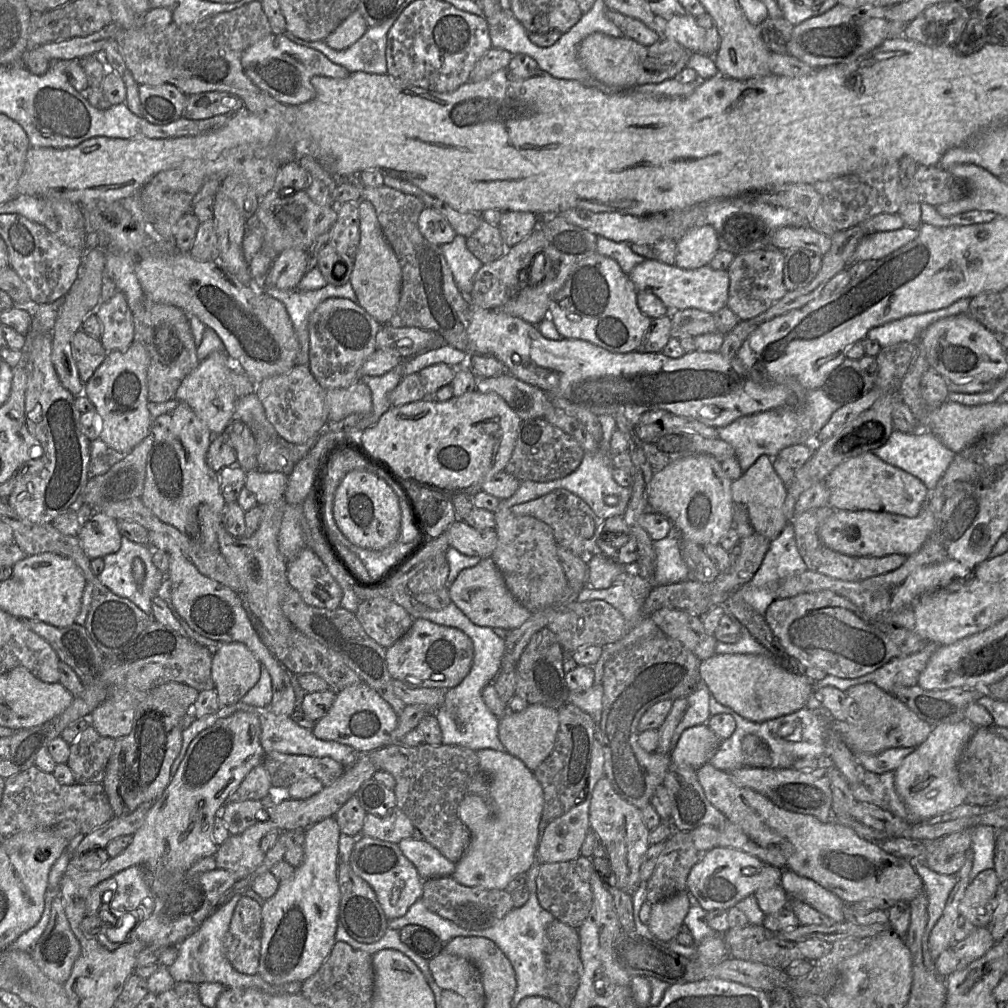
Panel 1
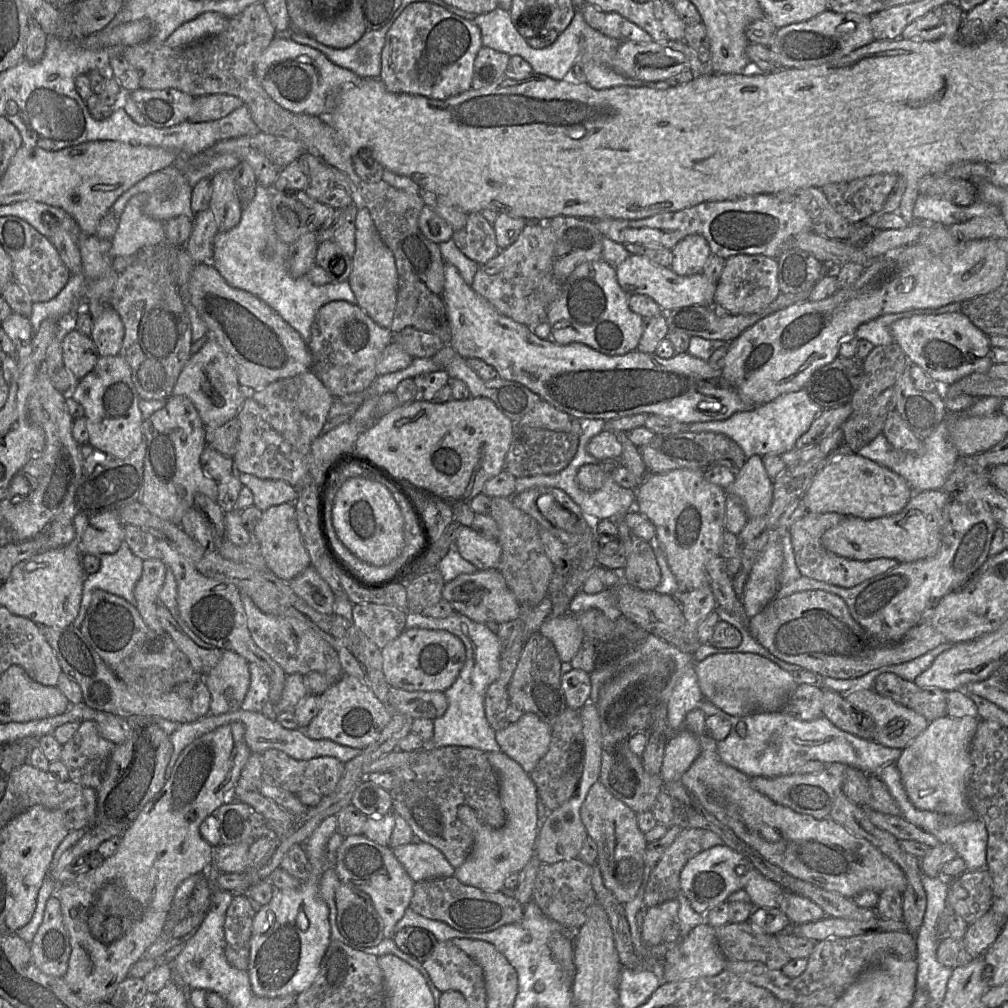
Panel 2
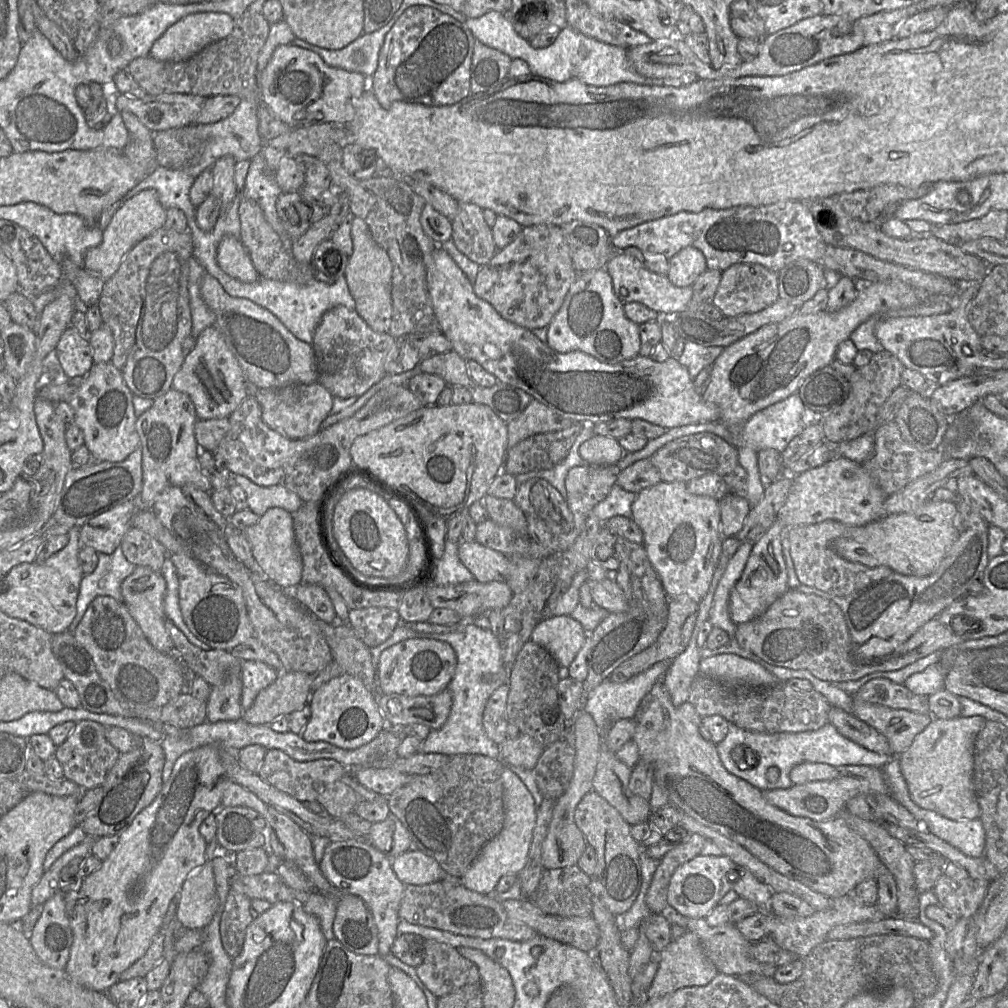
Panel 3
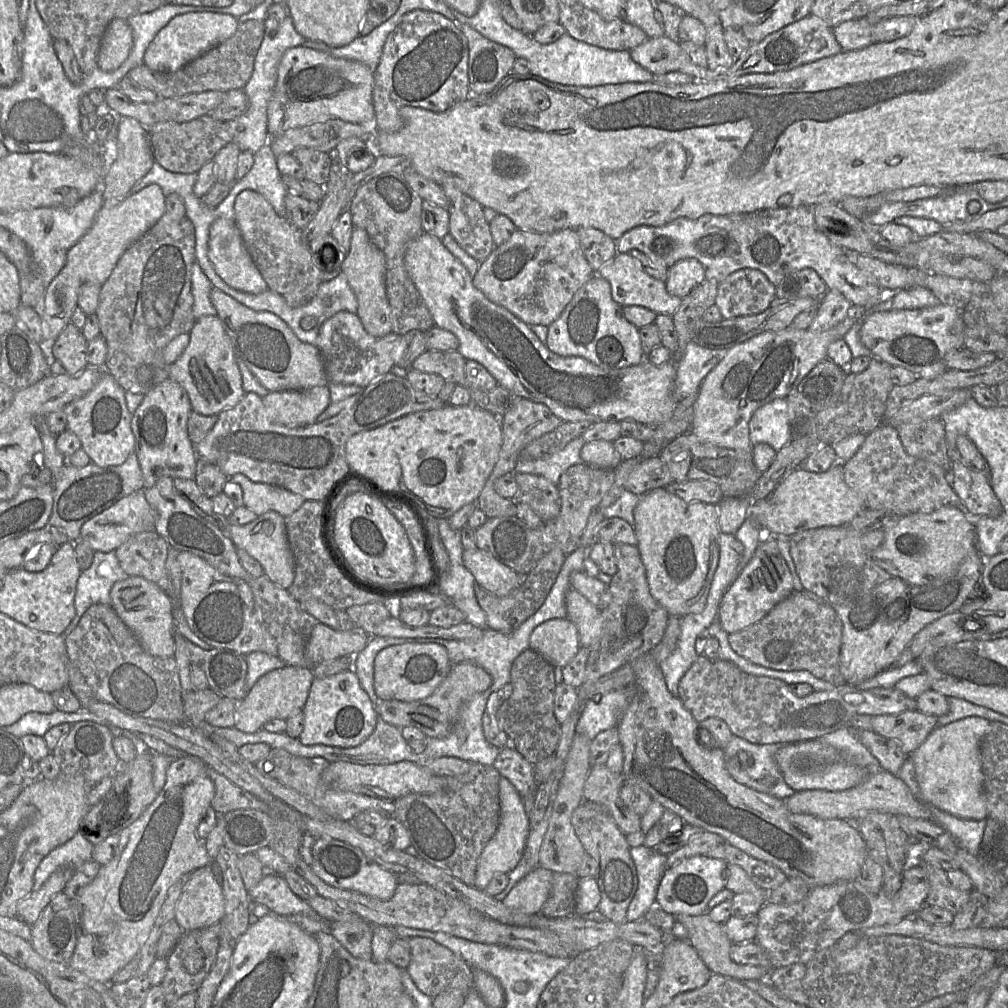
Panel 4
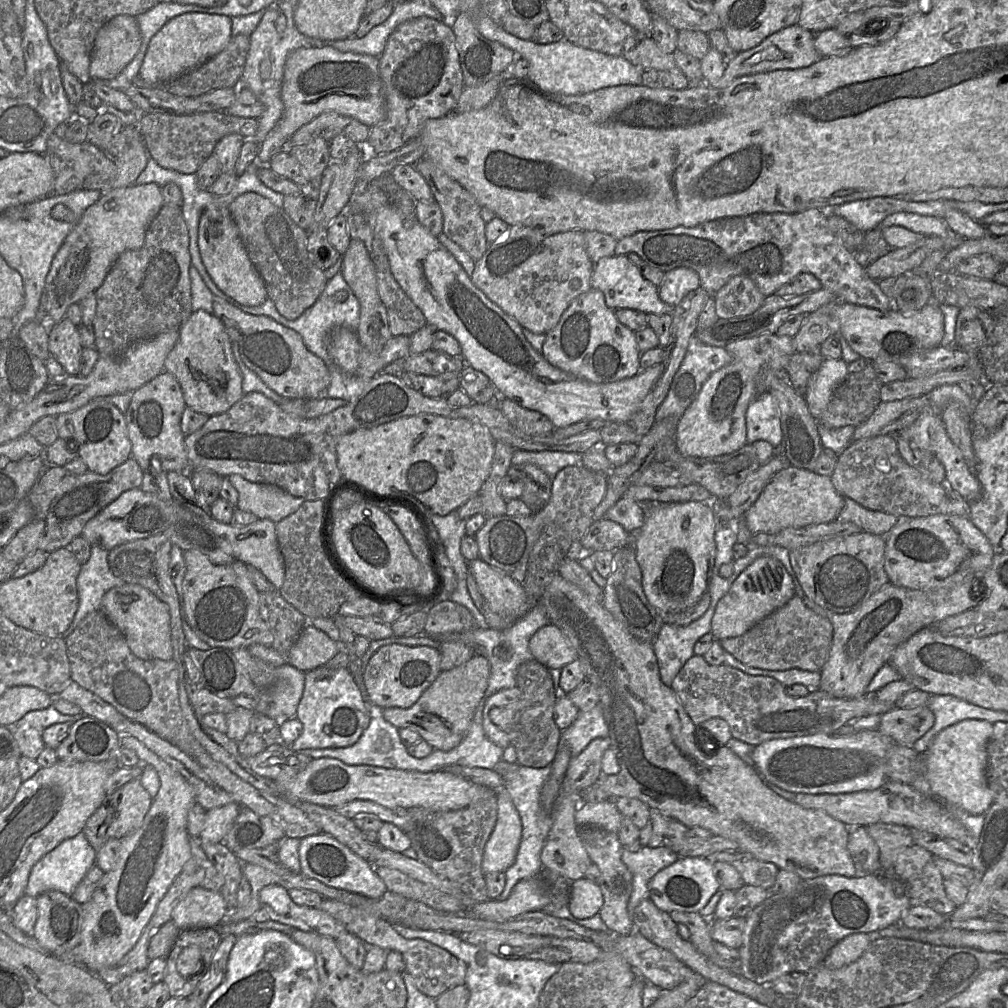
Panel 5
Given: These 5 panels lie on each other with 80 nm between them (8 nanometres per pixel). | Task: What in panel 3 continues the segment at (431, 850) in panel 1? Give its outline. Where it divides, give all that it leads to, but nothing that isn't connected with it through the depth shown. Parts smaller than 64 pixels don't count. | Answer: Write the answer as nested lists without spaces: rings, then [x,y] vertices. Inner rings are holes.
[[[407,850],[389,858],[397,878],[405,885],[430,884],[443,880],[448,874],[434,858],[420,850]]]

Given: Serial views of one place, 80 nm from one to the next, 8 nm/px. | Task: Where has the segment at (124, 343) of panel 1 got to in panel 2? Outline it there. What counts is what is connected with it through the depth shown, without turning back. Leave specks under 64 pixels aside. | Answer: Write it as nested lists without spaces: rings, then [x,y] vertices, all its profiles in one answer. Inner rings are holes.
[[[106,307],[94,321],[90,336],[100,357],[118,355],[124,337],[124,326],[119,314]]]

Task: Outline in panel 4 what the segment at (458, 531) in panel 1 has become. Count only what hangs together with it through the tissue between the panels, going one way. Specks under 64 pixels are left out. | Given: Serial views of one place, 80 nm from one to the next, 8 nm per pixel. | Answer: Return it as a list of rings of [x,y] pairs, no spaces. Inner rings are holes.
[[[479,548],[464,550],[462,559],[476,583],[497,596],[506,596],[522,584],[522,576],[489,552]]]

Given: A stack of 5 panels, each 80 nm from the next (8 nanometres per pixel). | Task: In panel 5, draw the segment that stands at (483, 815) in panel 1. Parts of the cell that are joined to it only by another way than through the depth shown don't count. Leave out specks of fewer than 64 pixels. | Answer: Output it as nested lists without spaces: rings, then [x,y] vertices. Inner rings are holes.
[[[503,786],[497,789],[497,821],[482,858],[484,875],[505,872],[515,862],[522,837],[522,822],[512,798]]]

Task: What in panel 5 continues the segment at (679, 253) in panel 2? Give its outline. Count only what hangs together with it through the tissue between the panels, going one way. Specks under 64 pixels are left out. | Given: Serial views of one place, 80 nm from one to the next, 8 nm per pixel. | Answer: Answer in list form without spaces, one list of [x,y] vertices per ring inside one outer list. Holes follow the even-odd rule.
[[[685,267],[674,268],[664,274],[659,288],[660,299],[674,308],[691,291],[699,288],[697,272]]]

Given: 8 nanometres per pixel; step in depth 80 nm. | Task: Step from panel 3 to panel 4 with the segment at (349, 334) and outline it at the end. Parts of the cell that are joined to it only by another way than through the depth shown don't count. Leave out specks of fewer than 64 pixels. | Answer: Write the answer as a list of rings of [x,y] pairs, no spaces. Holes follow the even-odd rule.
[[[339,311],[322,323],[315,346],[321,353],[328,383],[365,388],[396,365],[405,350],[405,341],[403,335],[394,332],[374,337],[365,331],[357,314]]]

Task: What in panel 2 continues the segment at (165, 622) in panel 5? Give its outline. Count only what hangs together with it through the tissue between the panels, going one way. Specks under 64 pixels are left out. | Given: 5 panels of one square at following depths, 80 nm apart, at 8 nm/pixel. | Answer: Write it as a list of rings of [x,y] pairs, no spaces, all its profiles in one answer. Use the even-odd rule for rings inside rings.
[[[148,559],[143,563],[140,579],[135,585],[135,607],[147,627],[155,632],[163,632],[157,617],[158,595],[166,576],[166,564],[161,559]]]

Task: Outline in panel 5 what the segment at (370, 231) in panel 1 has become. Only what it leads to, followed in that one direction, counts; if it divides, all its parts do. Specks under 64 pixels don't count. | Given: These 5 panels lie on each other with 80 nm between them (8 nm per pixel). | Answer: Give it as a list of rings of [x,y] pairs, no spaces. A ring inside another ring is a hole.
[[[350,240],[350,244],[343,254],[341,271],[345,281],[359,301],[360,315],[356,329],[358,339],[368,351],[378,353],[392,337],[392,334],[389,329],[387,310],[378,294],[374,265],[365,244],[361,240]]]

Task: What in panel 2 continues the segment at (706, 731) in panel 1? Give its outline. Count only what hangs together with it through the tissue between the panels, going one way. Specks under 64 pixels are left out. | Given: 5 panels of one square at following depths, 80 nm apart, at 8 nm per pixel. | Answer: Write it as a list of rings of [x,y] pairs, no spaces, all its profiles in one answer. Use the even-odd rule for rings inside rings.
[[[687,730],[673,735],[665,747],[664,759],[659,775],[664,788],[673,781],[679,780],[689,769],[700,753],[698,738]]]

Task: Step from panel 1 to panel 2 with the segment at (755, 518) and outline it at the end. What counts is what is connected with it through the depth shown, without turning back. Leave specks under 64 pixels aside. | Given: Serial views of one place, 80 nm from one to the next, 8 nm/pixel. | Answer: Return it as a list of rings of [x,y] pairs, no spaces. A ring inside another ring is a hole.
[[[761,456],[747,458],[734,482],[725,491],[741,501],[748,519],[765,515],[772,502],[773,480],[766,472]]]

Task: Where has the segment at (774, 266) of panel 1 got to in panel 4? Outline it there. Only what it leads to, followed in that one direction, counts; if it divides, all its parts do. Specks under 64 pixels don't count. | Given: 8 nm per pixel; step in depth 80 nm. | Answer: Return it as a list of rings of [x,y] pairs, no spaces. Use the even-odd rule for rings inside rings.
[[[744,268],[718,284],[715,304],[723,319],[729,319],[760,313],[775,297],[776,286],[764,273]]]

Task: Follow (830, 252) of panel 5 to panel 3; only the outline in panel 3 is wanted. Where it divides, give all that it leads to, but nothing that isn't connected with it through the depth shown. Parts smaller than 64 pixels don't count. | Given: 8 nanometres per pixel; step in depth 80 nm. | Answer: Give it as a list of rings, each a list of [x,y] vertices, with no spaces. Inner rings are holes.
[[[796,200],[727,209],[705,208],[698,213],[681,211],[622,230],[611,237],[611,242],[615,251],[622,252],[625,248],[635,246],[644,255],[663,255],[666,259],[687,246],[693,246],[705,256],[707,269],[721,272],[736,263],[761,264],[779,272],[798,259],[807,259],[824,267],[823,258],[827,248],[809,207]]]

